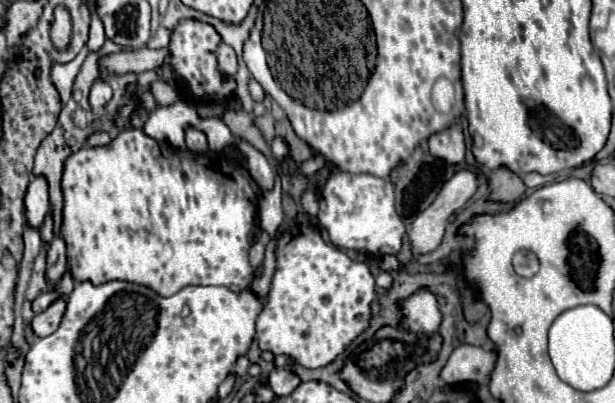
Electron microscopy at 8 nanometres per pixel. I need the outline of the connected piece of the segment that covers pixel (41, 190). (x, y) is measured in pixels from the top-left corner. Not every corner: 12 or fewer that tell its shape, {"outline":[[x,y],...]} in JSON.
{"outline":[[33,177],[25,193],[25,221],[39,229],[49,211],[47,181]]}

